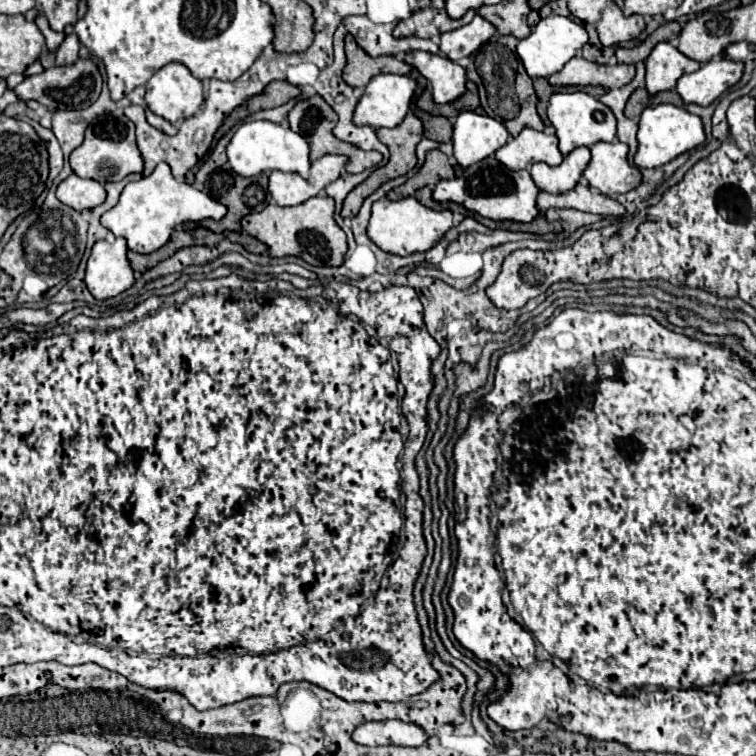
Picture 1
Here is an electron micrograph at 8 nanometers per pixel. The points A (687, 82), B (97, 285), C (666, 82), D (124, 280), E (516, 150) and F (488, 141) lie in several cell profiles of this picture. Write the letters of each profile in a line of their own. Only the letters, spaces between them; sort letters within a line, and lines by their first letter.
A
B D
C
E
F

